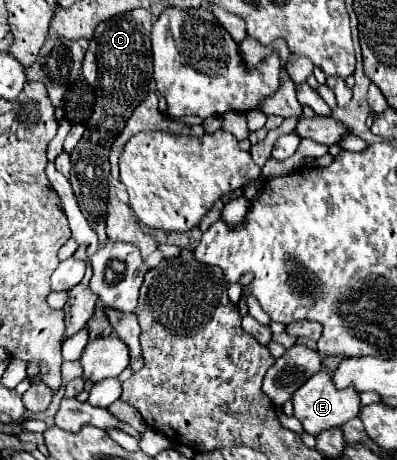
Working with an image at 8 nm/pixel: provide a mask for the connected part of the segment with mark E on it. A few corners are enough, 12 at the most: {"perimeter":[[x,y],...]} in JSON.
{"perimeter":[[321,370],[293,394],[293,416],[317,436],[359,416],[359,392]]}

